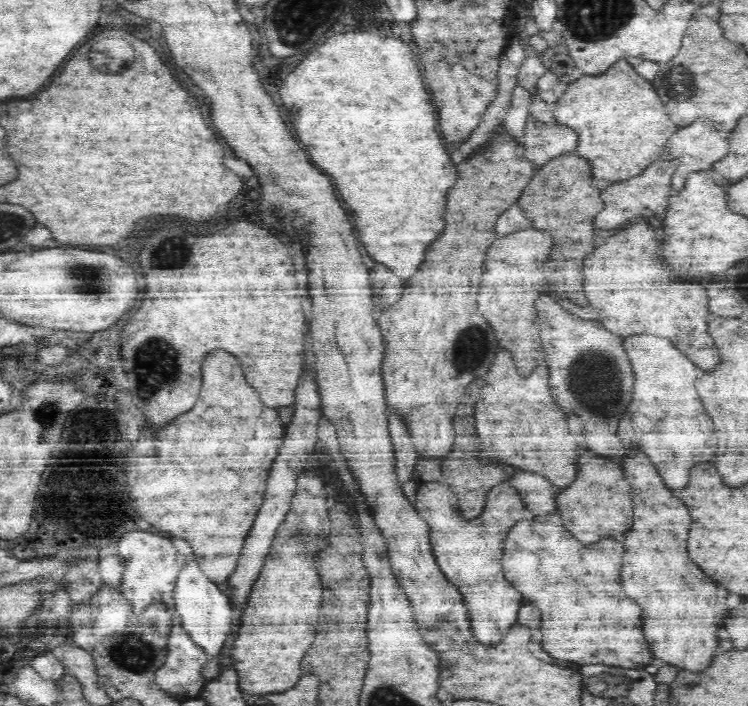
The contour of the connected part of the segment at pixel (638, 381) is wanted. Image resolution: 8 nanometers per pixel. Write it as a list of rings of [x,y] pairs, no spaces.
[[[650,334],[622,338],[622,346],[632,364],[634,384],[632,400],[618,420],[618,434],[632,442],[642,442],[642,448],[650,454],[666,484],[670,488],[682,488],[688,482],[692,468],[714,456],[712,448],[716,446],[716,434],[712,420],[702,410],[694,390],[700,368],[672,344],[666,338]]]

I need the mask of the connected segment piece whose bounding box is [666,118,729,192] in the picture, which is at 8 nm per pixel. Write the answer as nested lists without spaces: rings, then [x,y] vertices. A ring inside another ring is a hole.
[[[698,118],[692,124],[678,128],[668,140],[666,148],[679,162],[671,178],[672,188],[682,190],[690,174],[708,171],[714,163],[728,154],[728,140],[714,128],[708,118]]]

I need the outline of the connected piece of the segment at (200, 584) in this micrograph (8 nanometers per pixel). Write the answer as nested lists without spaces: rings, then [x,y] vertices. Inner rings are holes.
[[[194,560],[186,562],[180,571],[173,597],[176,613],[181,618],[186,632],[192,635],[194,642],[197,642],[199,646],[217,656],[227,638],[224,634],[228,634],[232,628],[233,610],[230,597],[226,596],[224,590],[218,588],[213,580],[208,580],[208,577],[204,576],[202,568]]]

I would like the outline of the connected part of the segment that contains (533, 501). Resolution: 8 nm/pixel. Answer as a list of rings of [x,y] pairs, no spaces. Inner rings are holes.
[[[518,470],[512,478],[509,478],[510,484],[520,492],[522,500],[535,516],[544,516],[554,512],[554,494],[556,488],[550,480],[536,472],[524,472]]]

